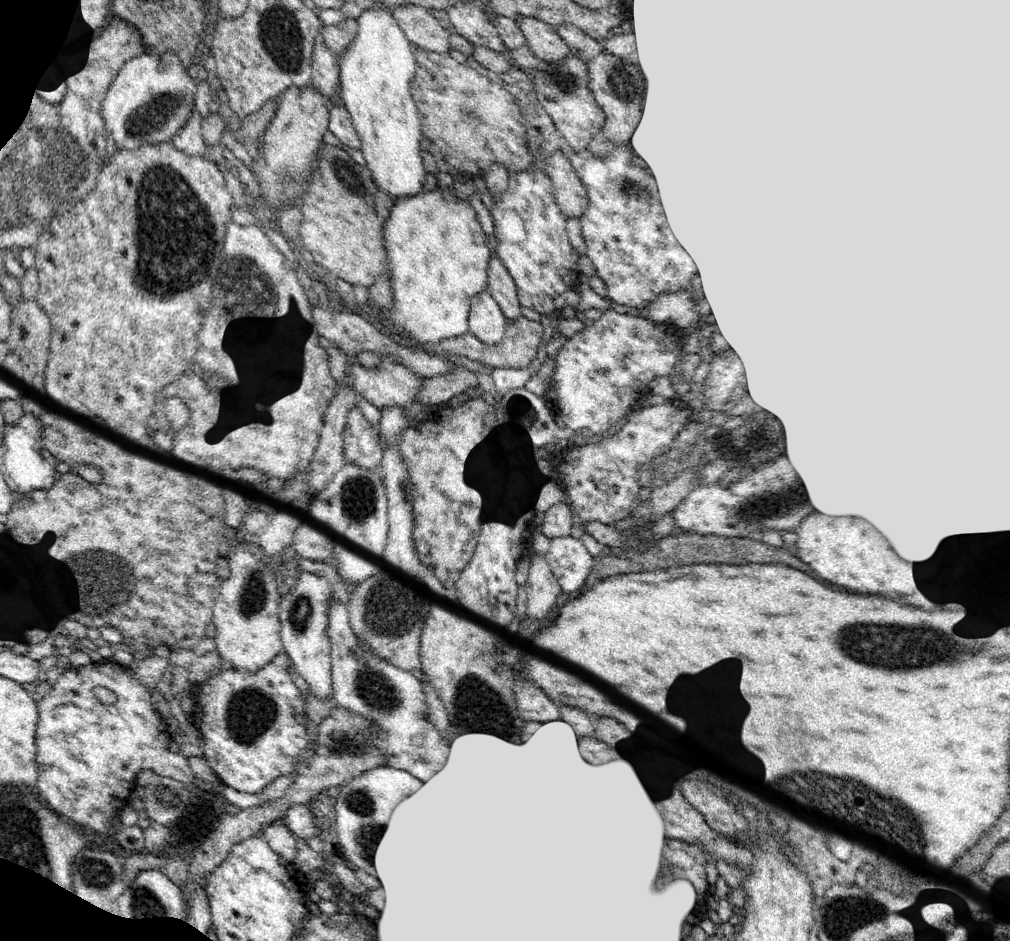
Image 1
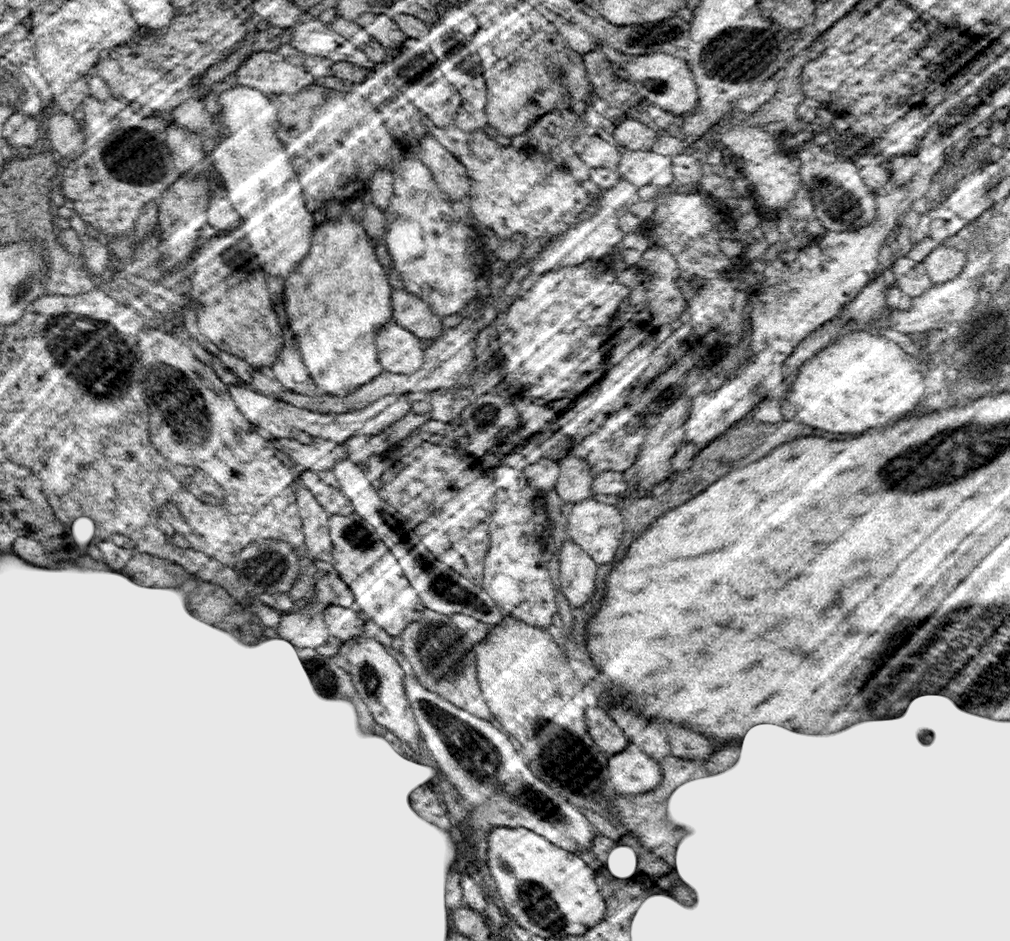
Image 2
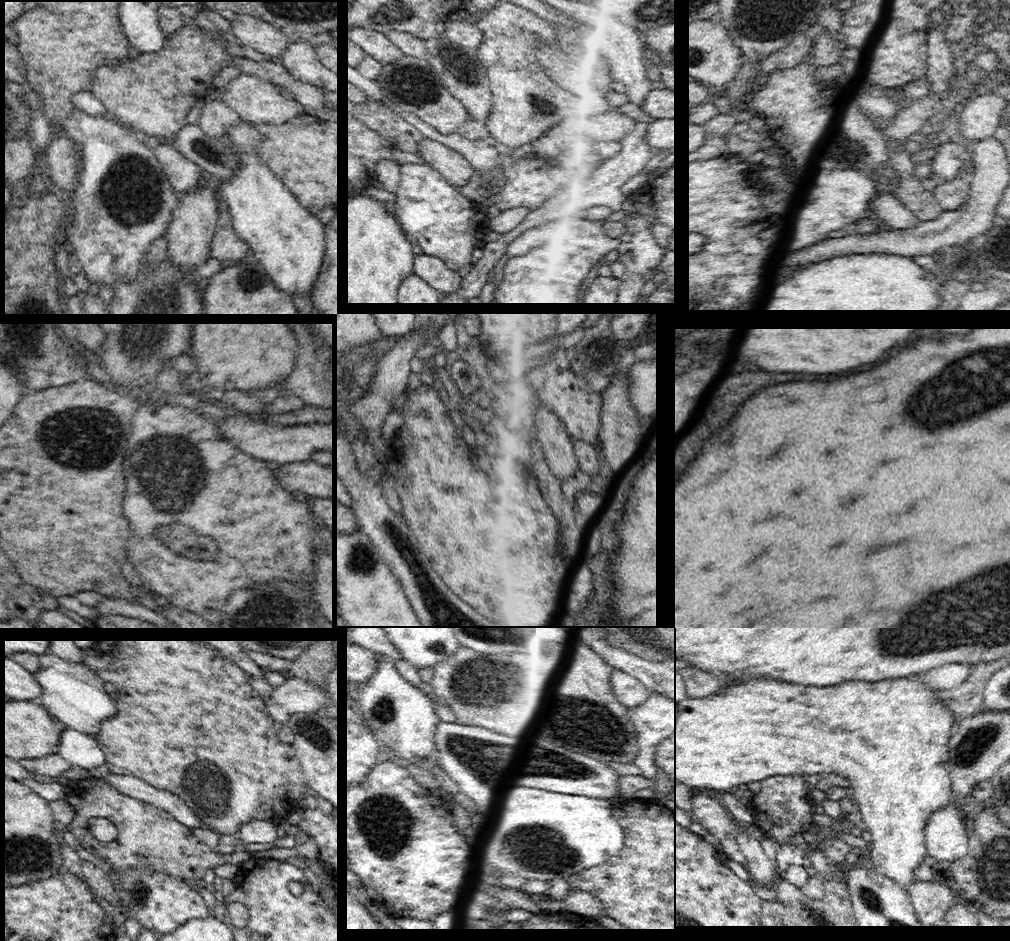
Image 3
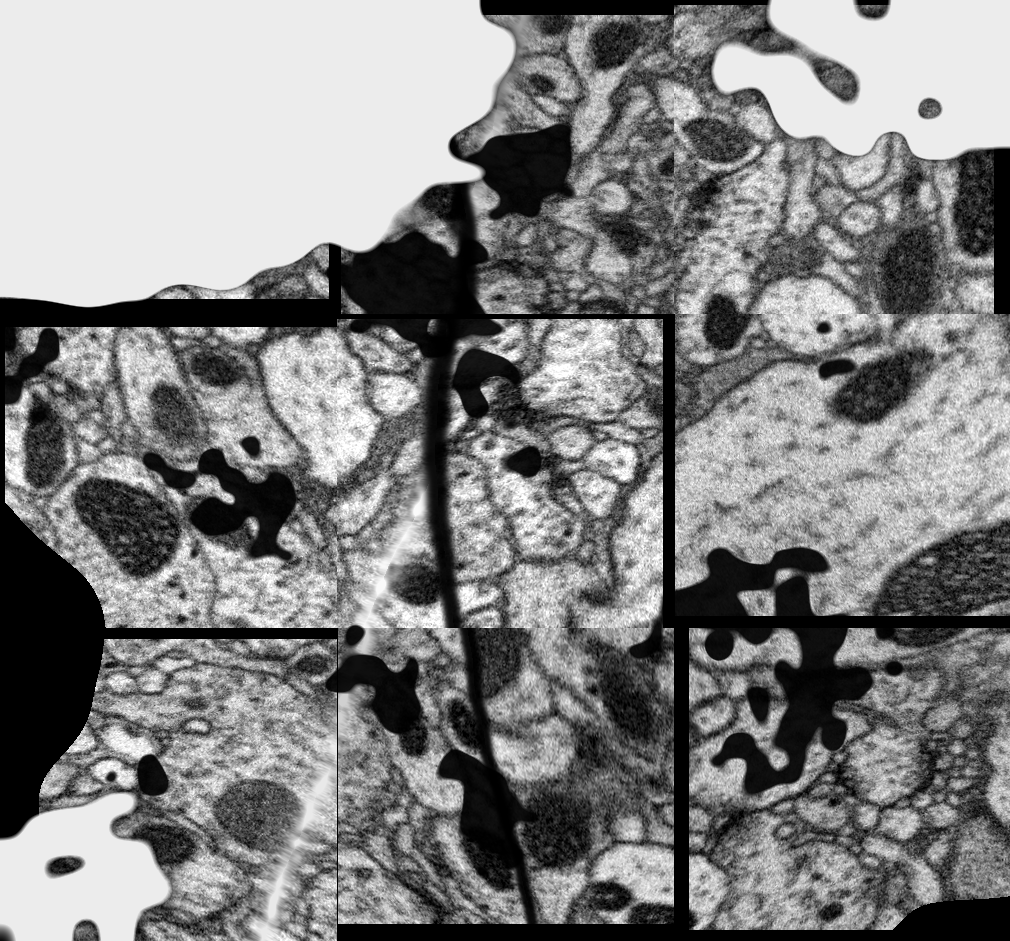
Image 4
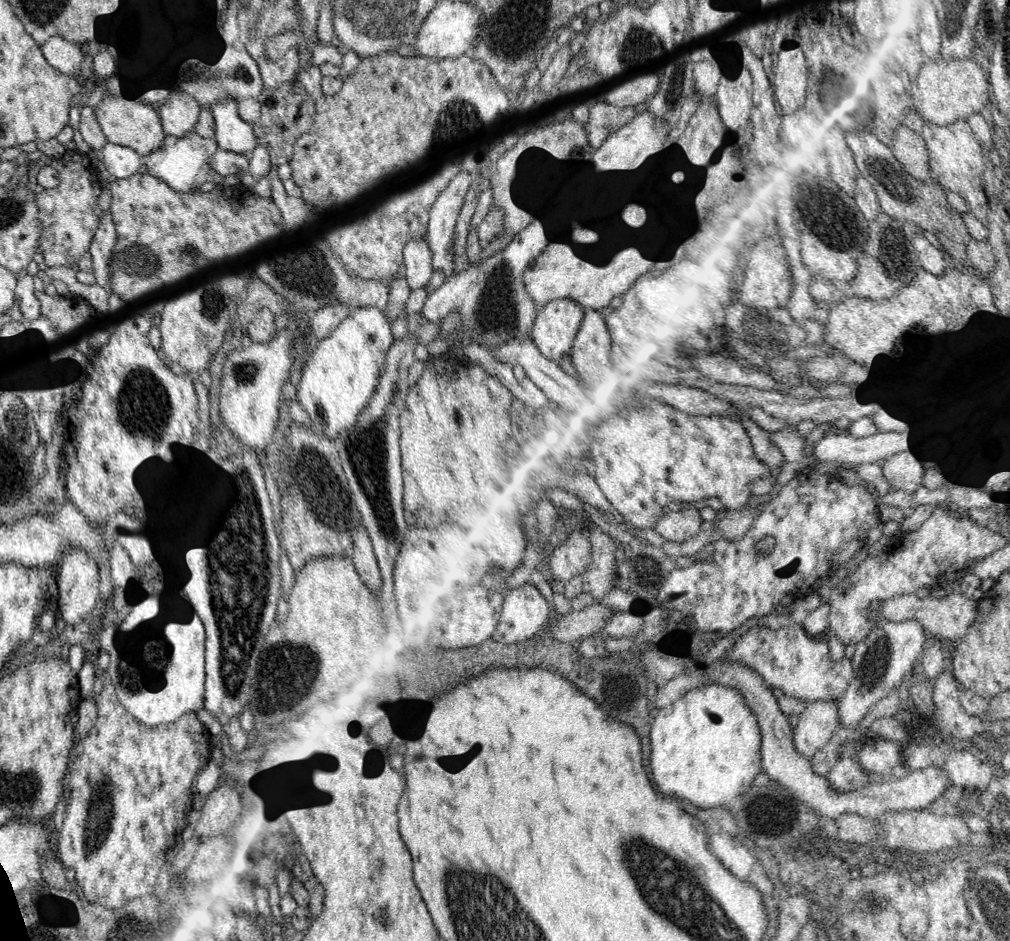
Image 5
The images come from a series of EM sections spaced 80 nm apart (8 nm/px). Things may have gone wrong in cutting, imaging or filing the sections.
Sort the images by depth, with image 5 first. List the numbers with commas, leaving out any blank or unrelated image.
5, 3, 2, 1, 4

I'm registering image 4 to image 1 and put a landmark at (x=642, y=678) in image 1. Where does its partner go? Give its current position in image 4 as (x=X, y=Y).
(x=740, y=533)

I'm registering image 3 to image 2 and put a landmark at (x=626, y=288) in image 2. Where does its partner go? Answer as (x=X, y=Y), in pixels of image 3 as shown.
(x=606, y=243)

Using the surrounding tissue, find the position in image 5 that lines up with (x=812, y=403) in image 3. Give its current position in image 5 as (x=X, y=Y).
(x=624, y=759)

